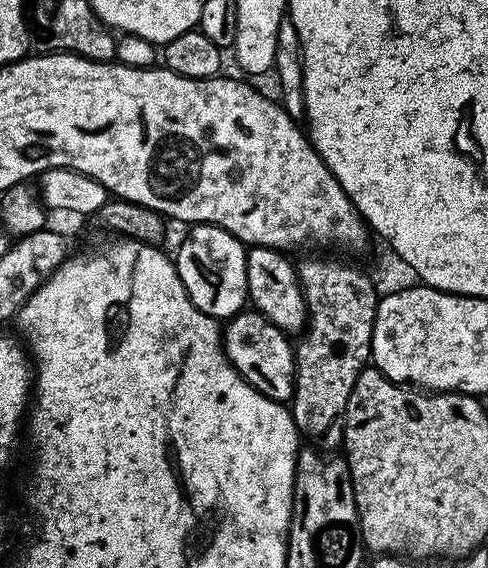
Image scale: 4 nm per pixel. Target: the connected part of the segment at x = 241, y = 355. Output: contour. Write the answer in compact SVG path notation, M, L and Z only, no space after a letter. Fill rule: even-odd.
M251 308L234 315L224 327L223 345L229 362L249 383L269 399L285 404L294 394L296 353L288 335Z

